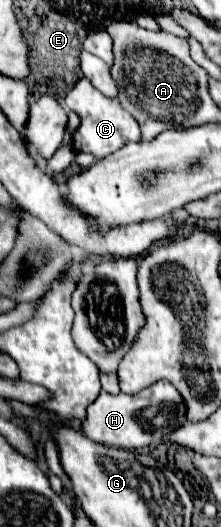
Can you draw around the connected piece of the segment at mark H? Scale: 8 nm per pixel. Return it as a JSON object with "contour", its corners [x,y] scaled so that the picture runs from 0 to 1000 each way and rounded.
{"contour":[[[710,721],[674,736],[647,736],[620,748],[484,748],[457,744],[439,759],[394,774],[394,793],[367,805],[367,820],[457,843],[620,854],[738,835],[738,827],[774,824],[801,808],[846,801],[837,763],[819,748],[756,721]]]}

